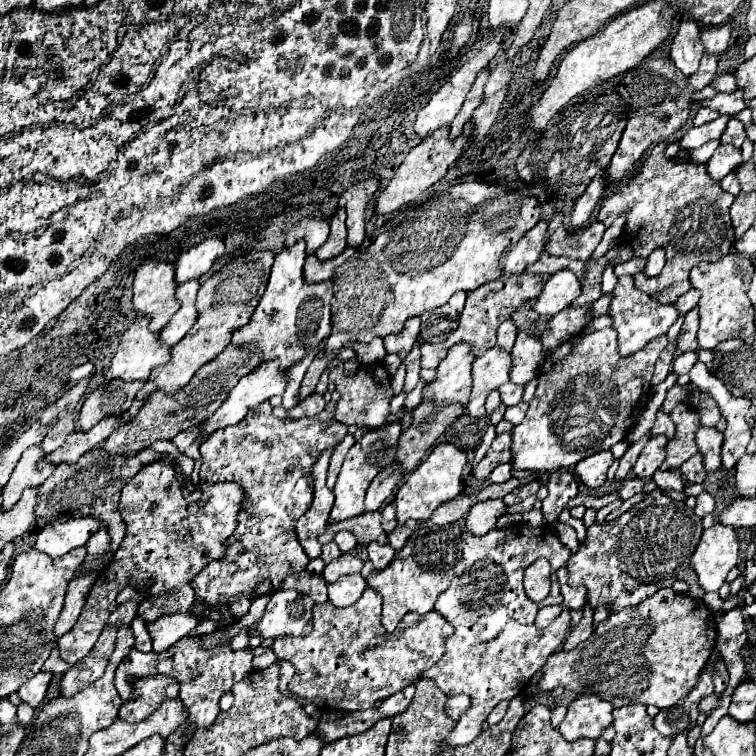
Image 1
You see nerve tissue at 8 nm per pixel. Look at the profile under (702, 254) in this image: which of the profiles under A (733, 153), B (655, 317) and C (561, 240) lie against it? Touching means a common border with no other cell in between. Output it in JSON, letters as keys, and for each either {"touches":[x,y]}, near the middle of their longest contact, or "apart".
{"A":{"touches":[709,174]},"B":{"touches":[648,294]},"C":{"touches":[601,222]}}

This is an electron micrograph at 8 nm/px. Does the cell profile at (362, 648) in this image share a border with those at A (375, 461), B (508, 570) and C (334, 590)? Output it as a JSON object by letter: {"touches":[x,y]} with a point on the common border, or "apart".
{"A":"apart","B":{"touches":[444,640]},"C":{"touches":[350,604]}}

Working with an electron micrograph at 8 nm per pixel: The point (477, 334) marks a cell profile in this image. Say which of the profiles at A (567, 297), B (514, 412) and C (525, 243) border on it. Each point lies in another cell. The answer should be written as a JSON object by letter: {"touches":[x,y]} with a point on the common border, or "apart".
{"A":{"touches":[542,288]},"B":"apart","C":{"touches":[514,275]}}

